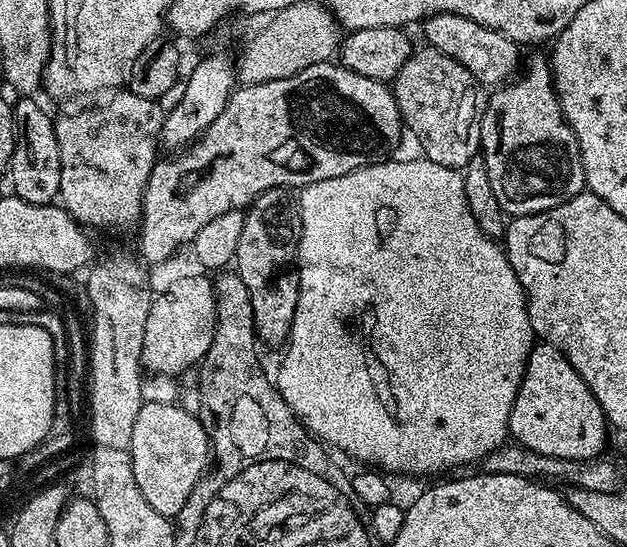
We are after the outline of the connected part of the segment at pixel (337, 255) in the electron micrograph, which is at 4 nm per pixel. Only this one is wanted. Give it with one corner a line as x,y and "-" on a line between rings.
422,156
411,158
408,162
391,161
395,160
372,162
345,176
333,176
329,180
302,187
300,194
303,195
297,198
300,224
297,255
299,295
291,336
285,343
287,355
279,366
279,375
274,375
273,381
285,404
289,404
296,418
320,443
328,447
336,446
349,457
356,458
359,464
383,472
439,474
454,466
482,463
486,454
492,454
498,446
508,441
513,400
519,391
527,357
536,337
529,324
527,297
521,288
521,280
517,280
517,272
513,272
509,264
506,249
477,228
473,212
469,212
469,200
465,200
462,173

